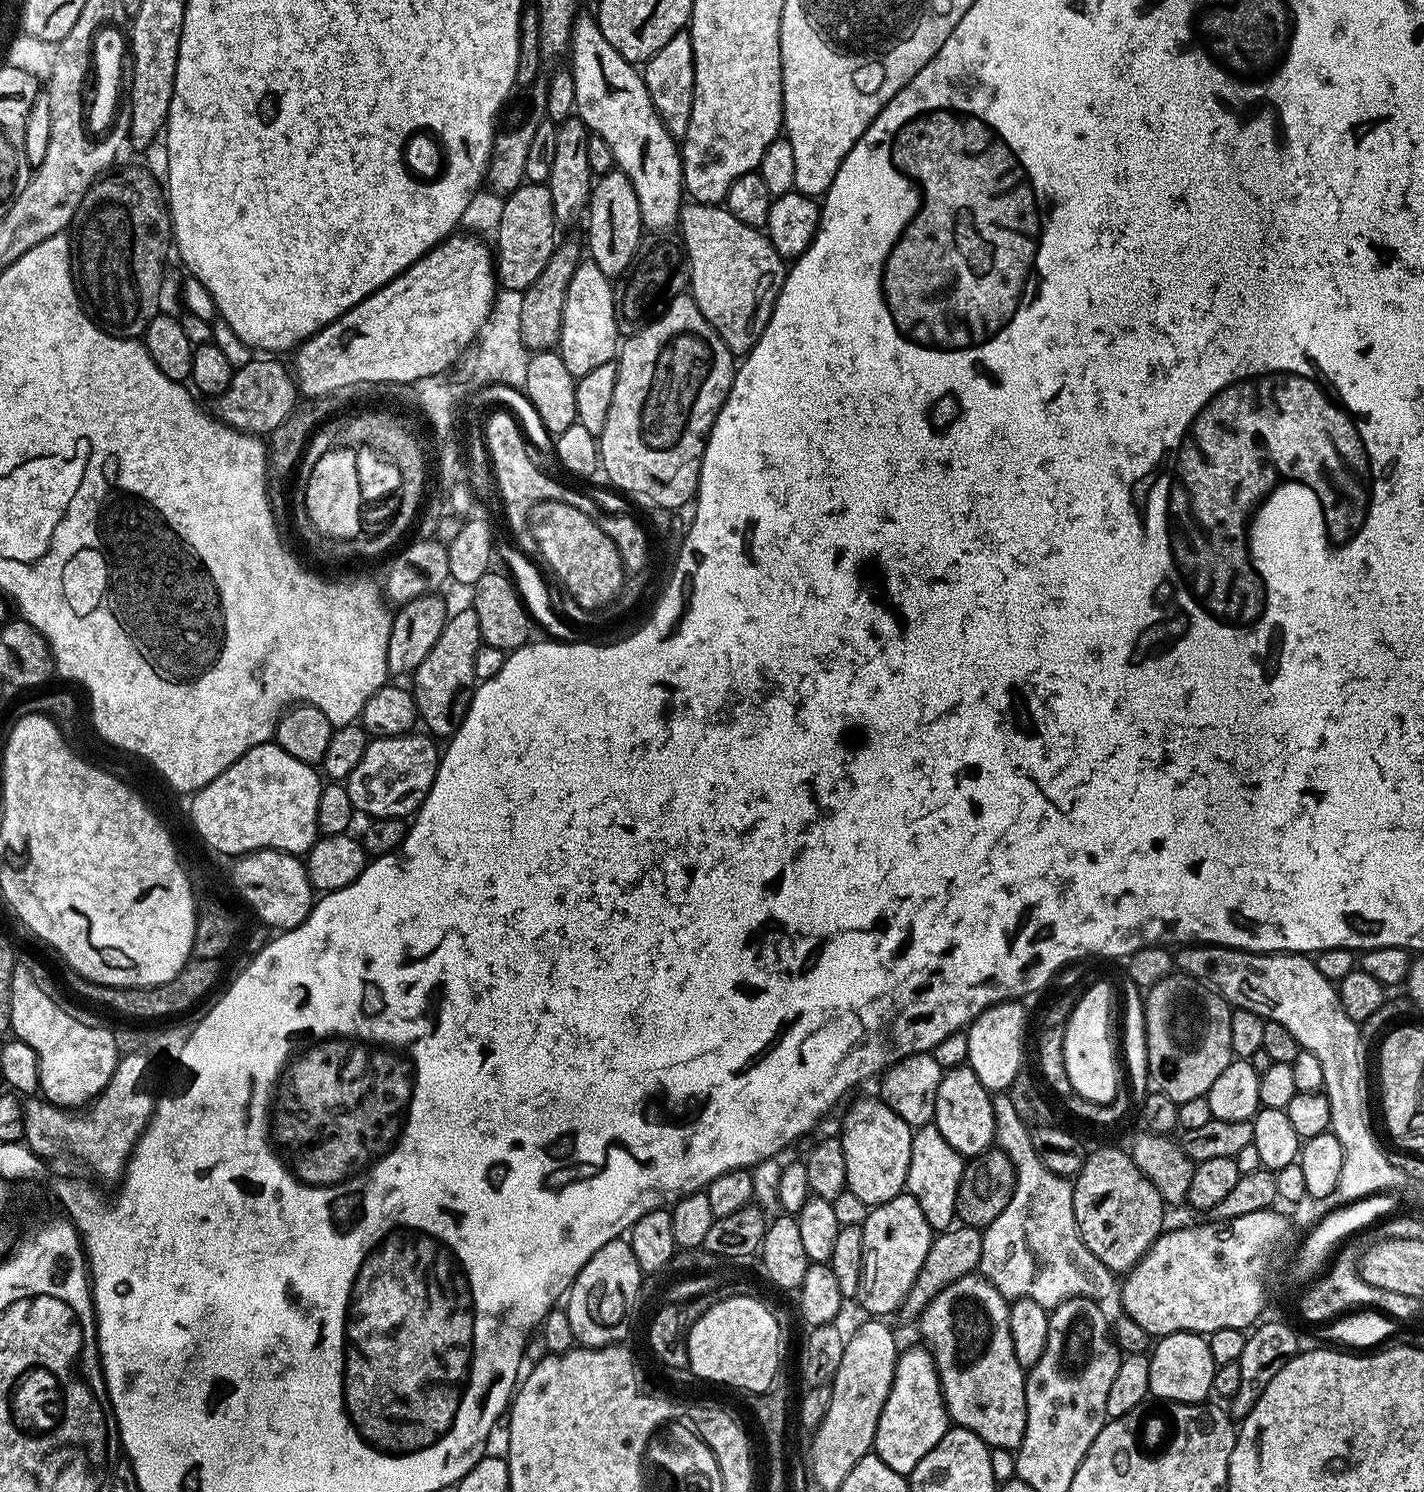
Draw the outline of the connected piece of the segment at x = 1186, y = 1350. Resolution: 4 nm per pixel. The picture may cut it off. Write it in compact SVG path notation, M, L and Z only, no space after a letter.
M1175 1332L1155 1341L1148 1361L1150 1366L1149 1393L1153 1397L1177 1404L1199 1404L1209 1399L1213 1391L1217 1364L1210 1358L1207 1339L1198 1332Z

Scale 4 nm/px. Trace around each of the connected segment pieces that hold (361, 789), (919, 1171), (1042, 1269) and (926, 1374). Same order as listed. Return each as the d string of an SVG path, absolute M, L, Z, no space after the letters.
M416 735L369 739L366 754L362 754L362 762L354 766L346 781L350 802L357 813L364 815L365 812L368 818L381 816L408 818L423 804L432 788L442 752L439 747L436 749L437 741L431 735Z
M935 1123L913 1131L906 1192L916 1199L918 1206L922 1206L922 1214L926 1214L926 1222L930 1222L934 1230L947 1230L953 1227L956 1220L958 1182L964 1173L965 1163L965 1157L956 1152L954 1146L946 1142L946 1138L942 1138Z
M996 1094L992 1097L992 1105L994 1106L994 1126L996 1127L996 1139L994 1141L995 1147L999 1151L1005 1152L1010 1158L1010 1162L1016 1168L1016 1189L1012 1192L1010 1202L1006 1206L1006 1210L1002 1210L1002 1214L998 1214L998 1218L994 1218L994 1222L990 1222L987 1228L983 1229L984 1241L982 1242L982 1254L980 1255L980 1267L978 1269L979 1275L984 1279L989 1280L1003 1296L1009 1298L1023 1298L1025 1300L1033 1300L1042 1305L1046 1309L1057 1308L1062 1302L1066 1302L1070 1298L1075 1296L1086 1296L1089 1298L1101 1298L1100 1296L1113 1295L1114 1284L1112 1288L1112 1279L1114 1279L1114 1273L1107 1268L1094 1253L1090 1253L1087 1250L1087 1246L1080 1240L1080 1234L1078 1226L1075 1222L1074 1214L1074 1202L1072 1201L1072 1187L1065 1177L1059 1176L1058 1173L1052 1173L1050 1169L1043 1164L1042 1158L1034 1150L1034 1145L1031 1141L1031 1134L1029 1125L1018 1116L1017 1110L1013 1107L1013 1103L1010 1102L1010 1098L1007 1094Z
M919 1347L908 1348L905 1352L903 1349L896 1357L894 1382L890 1386L886 1406L882 1406L882 1414L878 1418L874 1445L875 1455L880 1456L890 1470L901 1474L911 1474L914 1466L918 1466L918 1462L922 1462L922 1458L938 1446L950 1427L936 1363L927 1347Z

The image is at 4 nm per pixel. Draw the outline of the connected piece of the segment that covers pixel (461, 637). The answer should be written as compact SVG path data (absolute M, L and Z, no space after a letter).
M473 608L462 610L462 614L449 616L442 626L442 634L438 634L438 642L430 646L430 654L426 654L416 671L411 673L410 691L416 700L419 719L433 737L451 738L462 726L472 694L478 687L474 658L481 643L478 614Z

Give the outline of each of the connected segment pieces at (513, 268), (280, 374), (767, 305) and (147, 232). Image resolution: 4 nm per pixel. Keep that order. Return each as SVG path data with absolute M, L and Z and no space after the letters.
M524 182L520 188L503 197L502 222L499 223L494 239L494 267L496 279L501 289L509 288L515 294L523 293L542 274L546 262L550 262L556 250L558 223L551 205L547 183Z
M258 356L247 364L237 367L230 386L222 394L213 397L211 415L231 428L252 435L268 436L285 421L300 400L299 387L293 373L279 359Z
M688 202L681 207L678 221L678 232L682 237L684 250L688 258L688 278L690 295L706 319L711 322L723 344L731 350L733 357L742 358L757 344L762 330L769 322L773 306L784 285L786 275L785 261L774 250L767 235L754 226L746 226L746 222L738 222L727 207L720 204L698 204Z
M117 167L115 170L109 170L96 181L95 184L90 186L90 190L82 198L82 202L78 206L76 215L72 218L72 223L70 225L70 239L72 242L72 283L76 285L76 293L80 299L80 305L84 308L84 313L87 314L94 323L96 323L100 329L104 332L108 332L112 336L126 336L129 338L140 338L143 337L146 326L150 323L152 319L161 311L160 308L160 287L164 284L164 263L168 260L168 248L170 252L170 245L173 243L174 237L172 235L172 218L168 214L168 206L166 203L165 193L162 191L162 184L155 180L150 173L147 172L144 168L120 168Z

